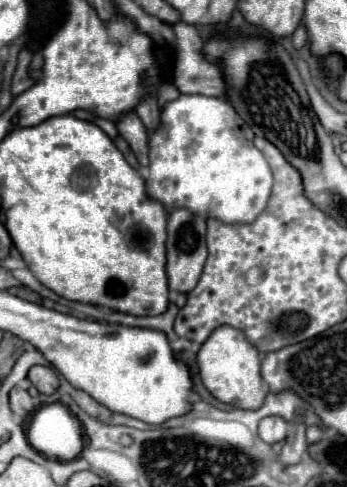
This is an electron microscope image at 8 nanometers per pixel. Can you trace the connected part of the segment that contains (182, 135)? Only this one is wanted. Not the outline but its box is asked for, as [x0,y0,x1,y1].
[145,94,273,224]

